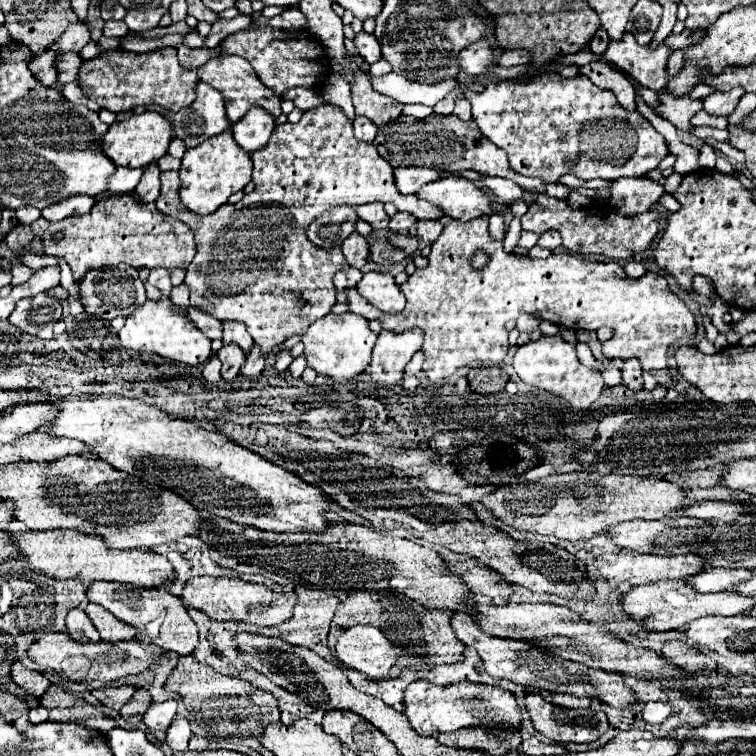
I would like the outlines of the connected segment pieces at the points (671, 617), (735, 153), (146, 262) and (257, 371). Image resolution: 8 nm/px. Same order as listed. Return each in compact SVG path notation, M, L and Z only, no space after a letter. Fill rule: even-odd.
M659 581L649 585L633 587L629 593L621 597L623 613L635 621L643 621L651 625L655 631L671 631L683 627L683 623L695 621L705 615L741 615L755 607L755 599L747 599L745 595L727 595L727 593L695 593L683 581Z
M707 137L707 139L703 139L703 143L707 143L707 145L711 145L713 149L717 149L717 151L721 151L725 156L729 159L732 165L743 165L745 163L745 155L742 151L737 149L733 149L729 143L723 143L723 141L717 141L717 139L713 139L713 137Z
M131 193L121 195L101 195L93 209L87 215L73 215L63 221L47 221L37 219L29 225L17 223L5 237L5 245L11 249L15 257L19 257L21 249L31 249L31 241L39 237L43 241L43 255L63 257L73 271L75 283L93 271L103 267L115 267L119 263L127 263L135 269L185 269L195 257L195 241L191 229L171 215L163 215L155 203L141 203ZM61 231L65 237L55 243L53 235Z
M253 345L251 355L247 355L247 361L245 361L241 373L245 377L249 377L249 379L257 379L263 373L263 369L265 369L265 357L259 351L259 345Z

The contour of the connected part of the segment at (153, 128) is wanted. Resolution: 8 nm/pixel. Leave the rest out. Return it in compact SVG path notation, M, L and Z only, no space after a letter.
M145 111L143 115L131 115L129 119L115 121L109 131L103 135L101 149L103 153L121 167L145 167L151 161L161 159L167 153L167 147L171 143L171 123L153 111Z

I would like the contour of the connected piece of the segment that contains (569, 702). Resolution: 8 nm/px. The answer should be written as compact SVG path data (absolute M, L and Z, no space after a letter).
M543 691L545 699L551 701L553 705L559 707L567 707L567 709L589 709L591 699L589 697L571 697L571 695L563 695L563 693L547 693Z

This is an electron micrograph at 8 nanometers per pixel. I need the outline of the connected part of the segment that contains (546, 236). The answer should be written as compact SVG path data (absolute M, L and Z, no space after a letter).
M547 231L547 233L543 233L543 235L539 237L539 245L553 251L553 249L561 247L561 235L559 235L557 231Z

